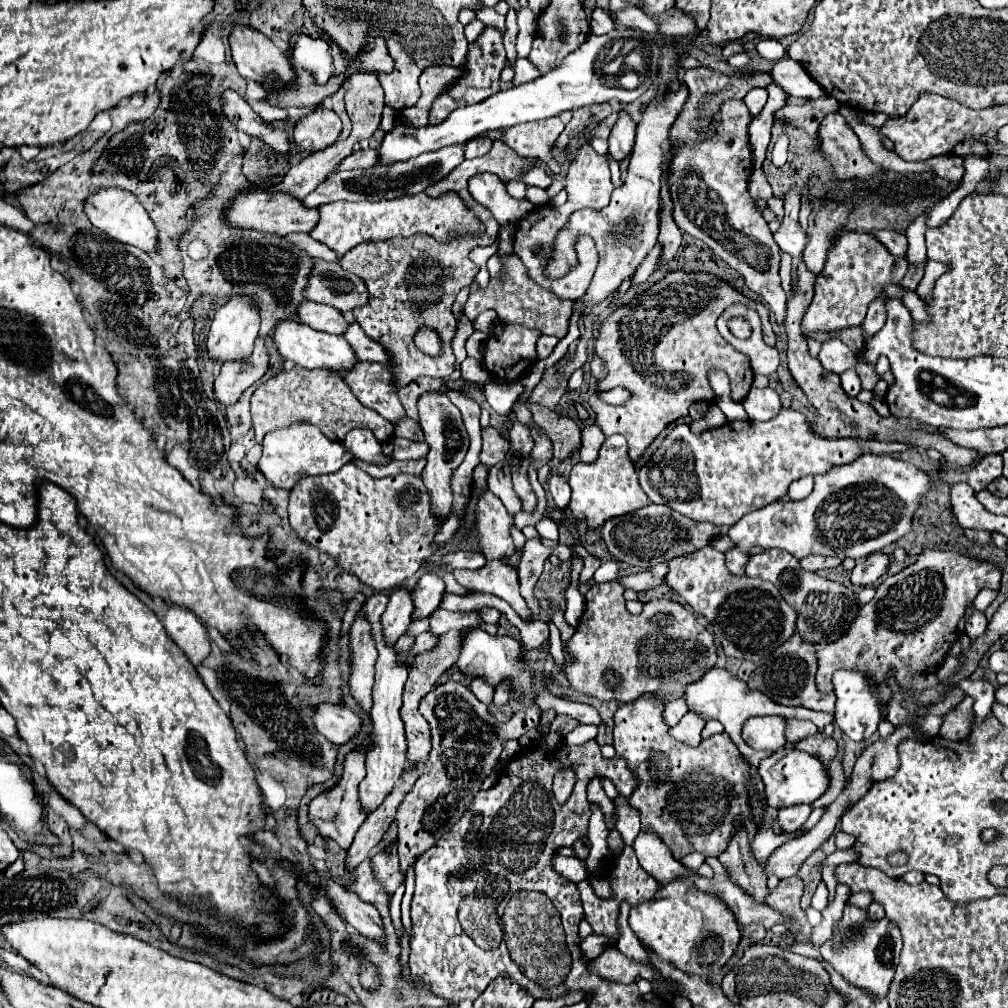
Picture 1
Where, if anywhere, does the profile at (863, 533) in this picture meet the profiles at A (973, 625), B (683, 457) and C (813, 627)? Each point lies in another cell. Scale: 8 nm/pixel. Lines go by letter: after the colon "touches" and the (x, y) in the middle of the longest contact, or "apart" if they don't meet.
A: apart
B: touches (751, 511)
C: touches (785, 551)

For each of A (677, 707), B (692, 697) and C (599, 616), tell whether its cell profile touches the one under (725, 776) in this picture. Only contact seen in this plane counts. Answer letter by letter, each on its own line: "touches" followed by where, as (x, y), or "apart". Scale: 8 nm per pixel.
A: touches (662, 716)
B: touches (734, 743)
C: touches (636, 699)

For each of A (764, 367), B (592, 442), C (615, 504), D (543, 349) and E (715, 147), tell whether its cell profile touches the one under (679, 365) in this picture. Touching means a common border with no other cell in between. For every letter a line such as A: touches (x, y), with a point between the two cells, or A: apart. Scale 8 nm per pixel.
A: touches (729, 342)
B: touches (601, 429)
C: touches (626, 444)
D: apart
E: touches (766, 306)

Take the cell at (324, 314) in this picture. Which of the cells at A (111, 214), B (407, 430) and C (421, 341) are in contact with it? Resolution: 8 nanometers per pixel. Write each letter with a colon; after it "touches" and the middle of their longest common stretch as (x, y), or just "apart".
A: apart
B: apart
C: apart

